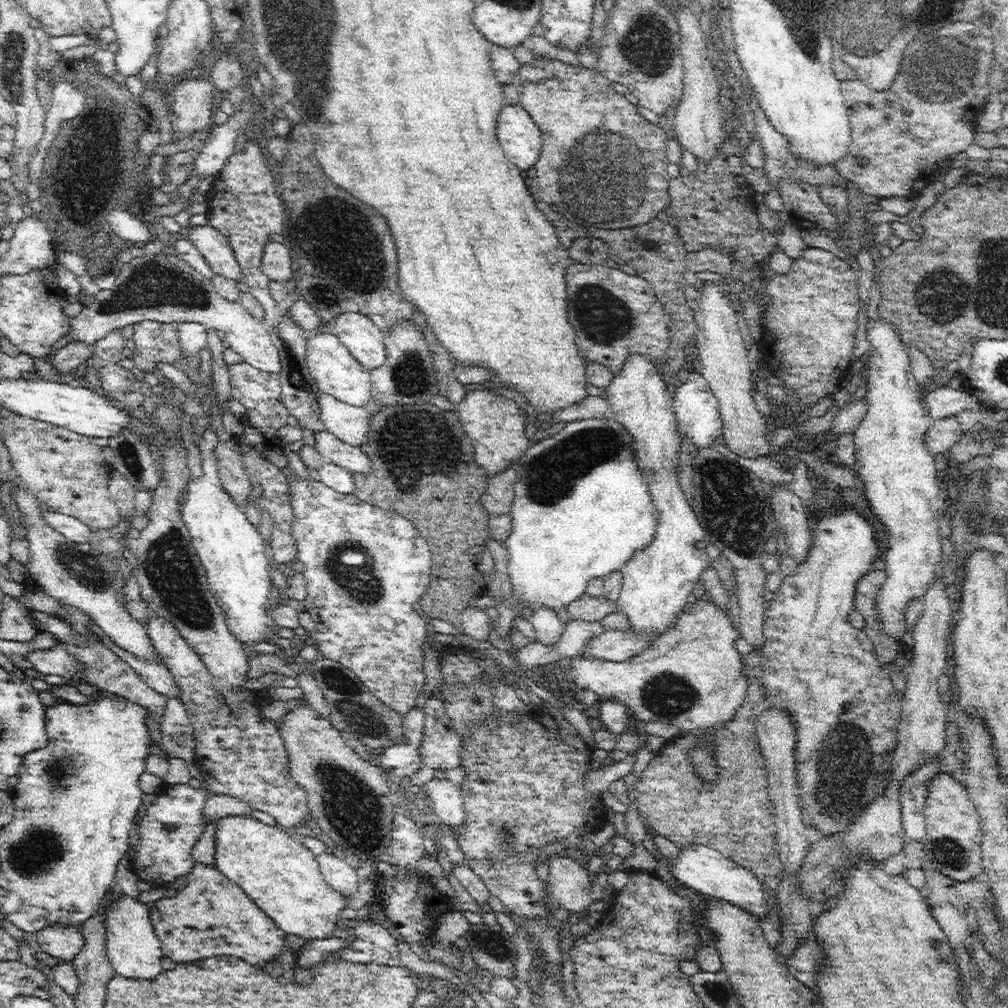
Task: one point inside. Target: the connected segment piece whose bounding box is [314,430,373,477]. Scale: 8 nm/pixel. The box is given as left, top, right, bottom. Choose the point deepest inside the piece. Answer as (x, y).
(332, 449)

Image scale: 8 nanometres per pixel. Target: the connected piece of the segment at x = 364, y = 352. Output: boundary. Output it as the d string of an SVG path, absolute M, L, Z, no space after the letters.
M346 312L338 315L332 321L335 326L333 334L352 353L352 356L366 369L373 371L382 366L387 359L383 332L366 315L359 312Z

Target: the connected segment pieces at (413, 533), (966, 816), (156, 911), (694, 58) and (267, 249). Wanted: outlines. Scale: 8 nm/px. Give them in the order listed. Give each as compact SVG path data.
M294 470L289 488L294 516L292 539L298 547L296 558L305 566L307 598L304 610L316 623L316 648L323 658L353 670L372 694L403 718L416 707L416 698L426 680L422 671L425 655L422 644L431 631L418 603L429 586L433 564L431 548L410 520L363 502L353 493L337 493L321 481L302 480Z
M941 771L928 788L924 816L927 824L927 838L934 844L926 848L928 850L926 856L935 866L933 870L961 883L982 874L984 870L981 855L982 817L978 815L974 803L970 800L966 786L956 782L950 773Z
M202 862L195 863L186 878L186 886L178 890L176 896L158 899L149 909L154 933L160 940L164 957L178 964L211 959L211 956L235 956L261 967L279 958L285 950L287 935L282 933L273 920L250 900L243 888L232 882L215 865L206 865Z
M688 3L676 10L675 16L681 37L680 53L683 57L683 95L676 106L674 130L679 144L688 149L697 161L710 160L717 154L717 148L725 139L725 131L721 130L723 113L717 104L717 84L713 79L712 65L705 48L706 36L700 27L699 15L690 10Z
M268 239L264 247L261 269L269 280L290 280L296 272L292 271L291 255L288 254L287 243L280 243Z

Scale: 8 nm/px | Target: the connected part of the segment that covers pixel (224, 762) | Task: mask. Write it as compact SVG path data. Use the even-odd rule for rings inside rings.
M156 614L149 616L146 625L152 645L166 657L166 665L174 681L180 685L180 699L194 727L193 769L208 794L228 794L248 801L256 814L292 834L307 831L305 818L310 815L307 794L289 773L288 753L280 732L276 730L277 722L263 721L261 707L251 702L242 708L242 714L233 715L220 699L211 672L180 635L176 625Z

